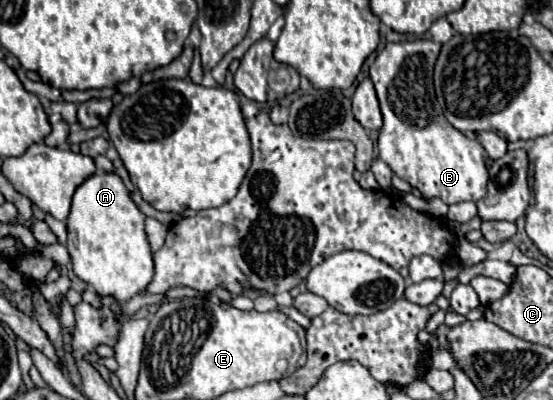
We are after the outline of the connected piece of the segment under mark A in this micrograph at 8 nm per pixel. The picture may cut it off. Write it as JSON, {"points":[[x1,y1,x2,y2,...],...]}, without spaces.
{"points":[[96,173,76,189,66,227,66,247,78,279,98,295,112,297,118,303,126,303,146,291,154,277,154,263,144,233,144,213,134,205,116,173]]}

